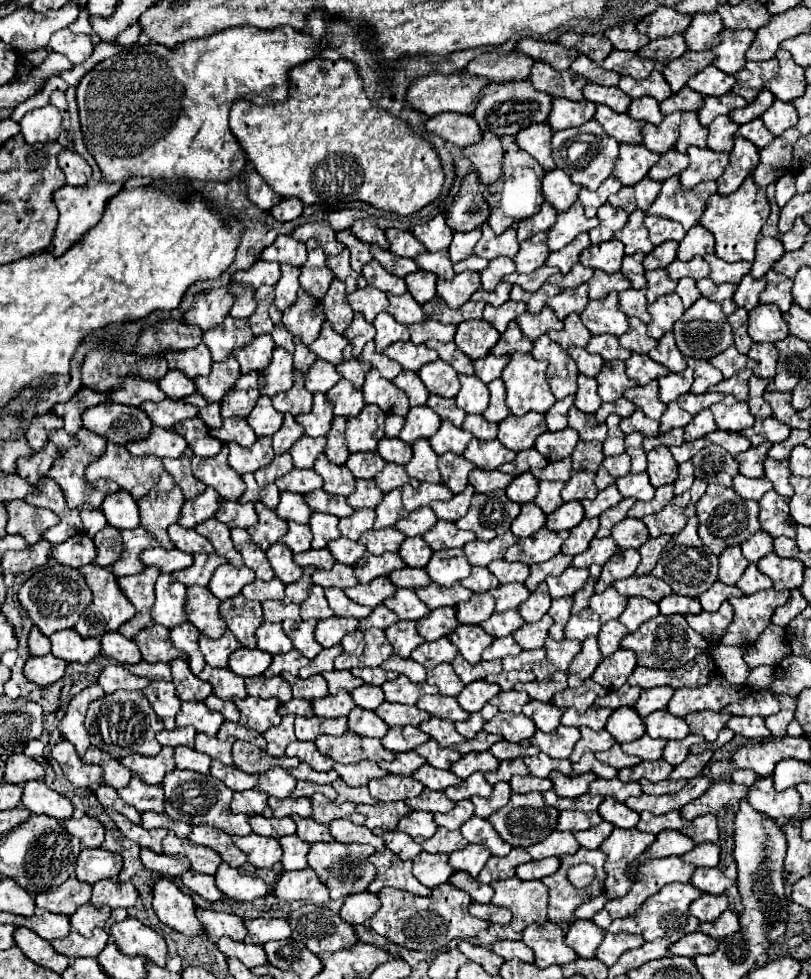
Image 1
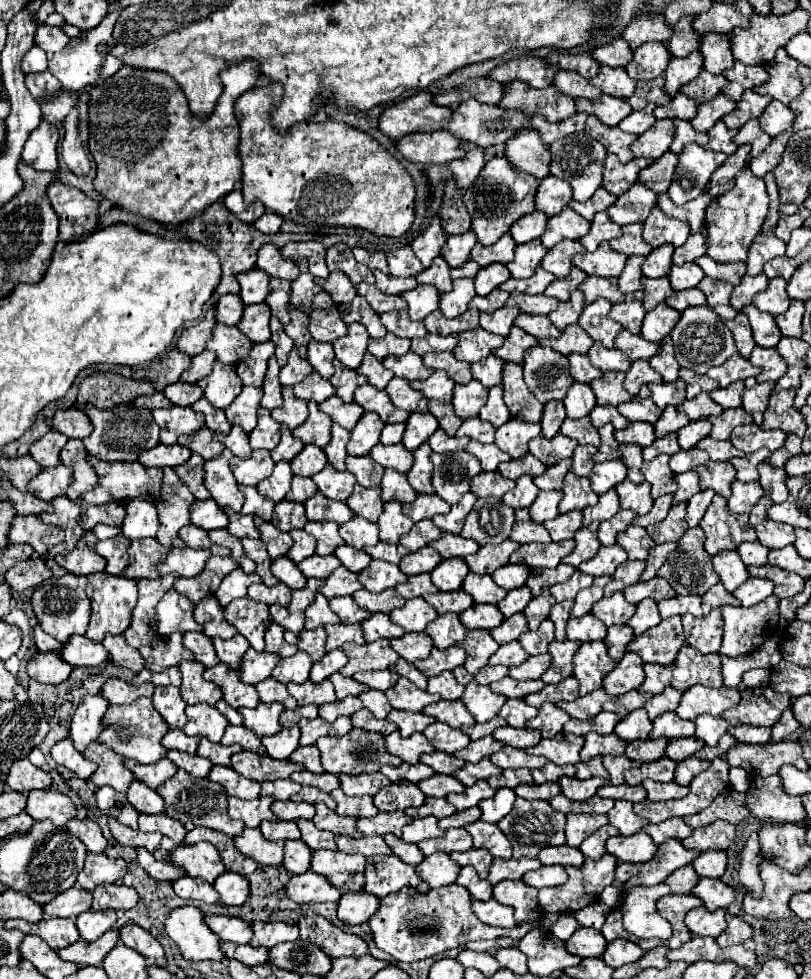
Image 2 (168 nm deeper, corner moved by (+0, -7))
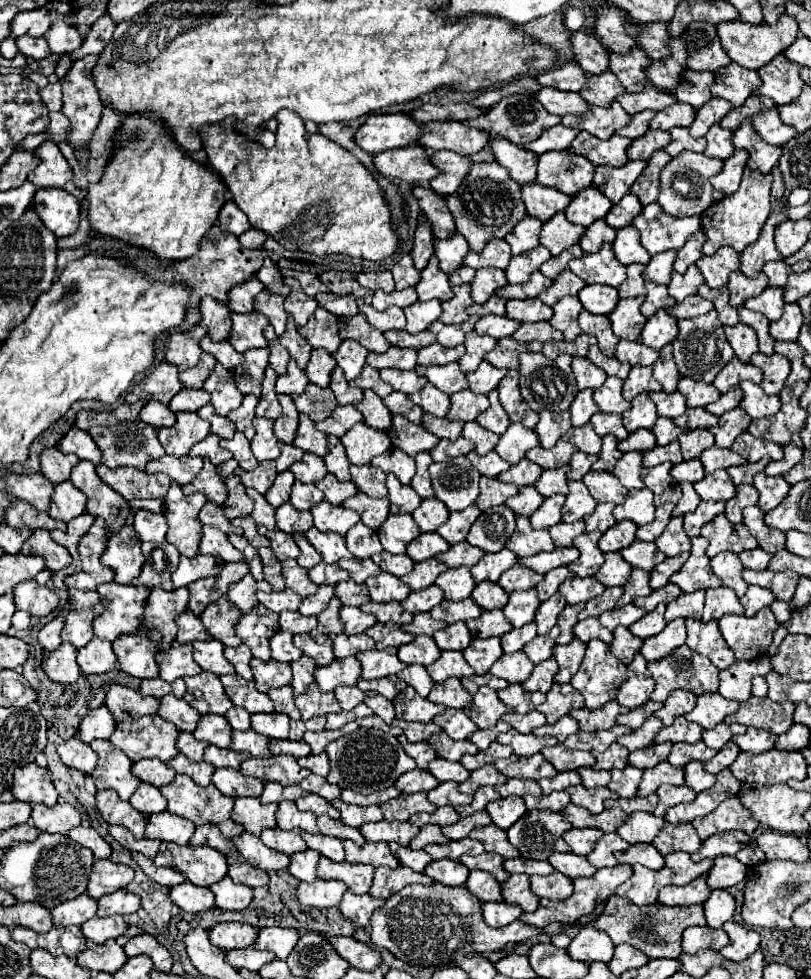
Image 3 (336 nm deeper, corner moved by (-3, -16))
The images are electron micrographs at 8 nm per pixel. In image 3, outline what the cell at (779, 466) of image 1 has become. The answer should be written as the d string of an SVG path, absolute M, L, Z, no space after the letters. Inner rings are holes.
M765 472L755 476L753 486L759 490L759 508L763 512L777 508L777 504L783 502L783 498L791 488L783 476L767 476Z

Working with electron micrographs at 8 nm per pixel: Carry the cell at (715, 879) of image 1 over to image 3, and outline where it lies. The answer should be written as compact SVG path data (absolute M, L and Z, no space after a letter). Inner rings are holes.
M713 890L703 904L709 928L721 928L735 914L735 898L727 890Z

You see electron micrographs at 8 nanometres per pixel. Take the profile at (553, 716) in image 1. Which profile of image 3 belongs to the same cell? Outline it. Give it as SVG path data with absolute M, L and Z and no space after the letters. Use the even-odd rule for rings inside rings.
M563 716L559 718L555 724L545 724L541 728L535 728L535 736L555 736L559 742L565 742L569 734L575 734L579 730L577 726L577 720L571 718L571 716Z

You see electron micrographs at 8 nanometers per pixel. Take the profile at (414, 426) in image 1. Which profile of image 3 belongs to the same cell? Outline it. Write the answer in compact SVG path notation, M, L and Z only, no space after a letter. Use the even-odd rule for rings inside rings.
M393 416L393 428L389 430L389 436L393 440L393 446L409 456L431 450L439 442L439 438L423 424L413 424L405 416Z

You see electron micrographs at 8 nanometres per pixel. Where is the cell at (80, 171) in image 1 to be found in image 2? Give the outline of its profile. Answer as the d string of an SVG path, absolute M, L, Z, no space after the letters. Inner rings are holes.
M72 109L64 119L66 135L64 135L64 141L62 141L62 157L64 157L64 163L68 165L68 169L74 175L86 175L90 171L90 159L88 159L84 147L82 147L78 123L80 123L78 111Z

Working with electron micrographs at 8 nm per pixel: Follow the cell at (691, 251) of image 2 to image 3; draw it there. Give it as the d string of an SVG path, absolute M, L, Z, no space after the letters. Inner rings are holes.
M699 230L699 232L695 232L695 236L691 236L691 240L687 240L687 244L679 250L677 260L675 260L675 270L677 270L679 274L683 274L691 264L695 264L695 262L703 256L701 248L703 248L705 240L707 240L705 232Z

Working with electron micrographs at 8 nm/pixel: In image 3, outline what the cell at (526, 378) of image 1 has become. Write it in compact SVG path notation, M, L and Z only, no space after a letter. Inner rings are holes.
M509 370L507 376L499 382L497 390L499 390L499 400L501 400L503 408L505 408L505 412L509 414L511 422L519 422L525 428L535 428L535 424L539 420L539 414L535 414L521 396L519 372Z

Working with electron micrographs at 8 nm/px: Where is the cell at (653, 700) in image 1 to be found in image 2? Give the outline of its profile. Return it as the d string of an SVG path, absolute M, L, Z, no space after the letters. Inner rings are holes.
M666 687L660 695L652 697L652 699L644 705L644 709L648 711L650 719L656 719L658 715L662 715L662 713L666 713L666 711L674 711L674 709L678 707L680 699L682 699L682 693L680 693L678 689Z

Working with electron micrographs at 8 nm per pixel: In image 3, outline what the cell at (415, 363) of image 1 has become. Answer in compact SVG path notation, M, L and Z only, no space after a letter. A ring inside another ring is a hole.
M381 370L381 378L391 384L393 390L405 394L419 392L427 384L427 378L419 376L415 370Z

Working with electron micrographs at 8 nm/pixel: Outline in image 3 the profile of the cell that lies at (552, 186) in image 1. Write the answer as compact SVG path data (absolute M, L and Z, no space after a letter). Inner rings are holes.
M541 184L523 186L521 196L527 206L527 214L533 218L539 218L541 222L551 220L551 216L555 216L557 212L563 212L571 202L567 194Z

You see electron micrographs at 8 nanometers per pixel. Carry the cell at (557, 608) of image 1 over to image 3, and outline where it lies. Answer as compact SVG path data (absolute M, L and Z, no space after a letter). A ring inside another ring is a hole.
M583 604L577 606L565 606L565 610L557 618L557 626L561 628L561 634L557 638L557 644L569 644L573 640L573 624L577 622L577 614L583 610Z

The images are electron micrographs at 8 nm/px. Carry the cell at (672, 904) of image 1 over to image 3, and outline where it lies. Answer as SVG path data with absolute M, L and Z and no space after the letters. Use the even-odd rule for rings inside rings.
M611 896L605 904L605 914L601 914L593 926L605 934L609 934L609 938L613 940L613 944L633 944L635 948L643 950L649 958L677 958L683 950L681 950L681 934L685 928L689 926L701 926L705 924L705 916L703 916L703 906L635 906L629 900L623 900L619 896ZM631 930L643 930L643 932L657 932L661 936L665 936L667 946L663 946L661 952L655 952L655 946L645 944L643 940L635 940L631 938Z

